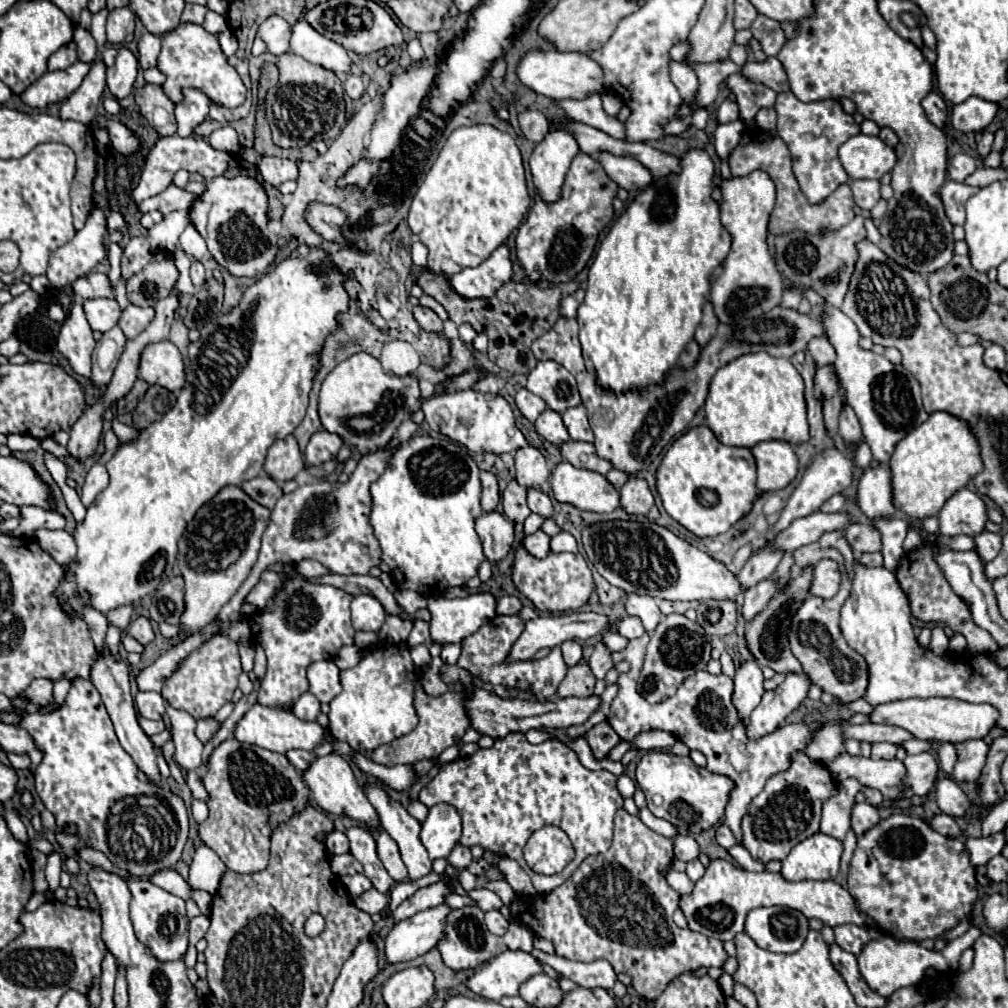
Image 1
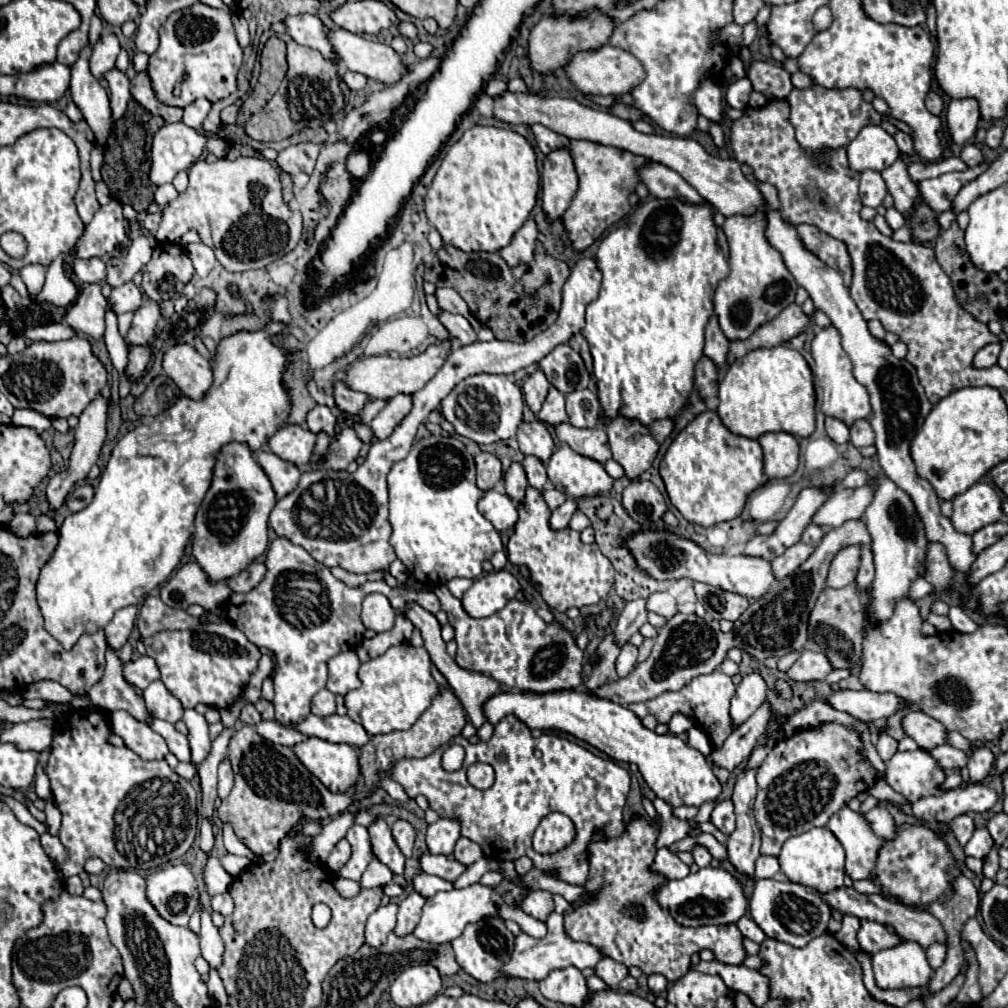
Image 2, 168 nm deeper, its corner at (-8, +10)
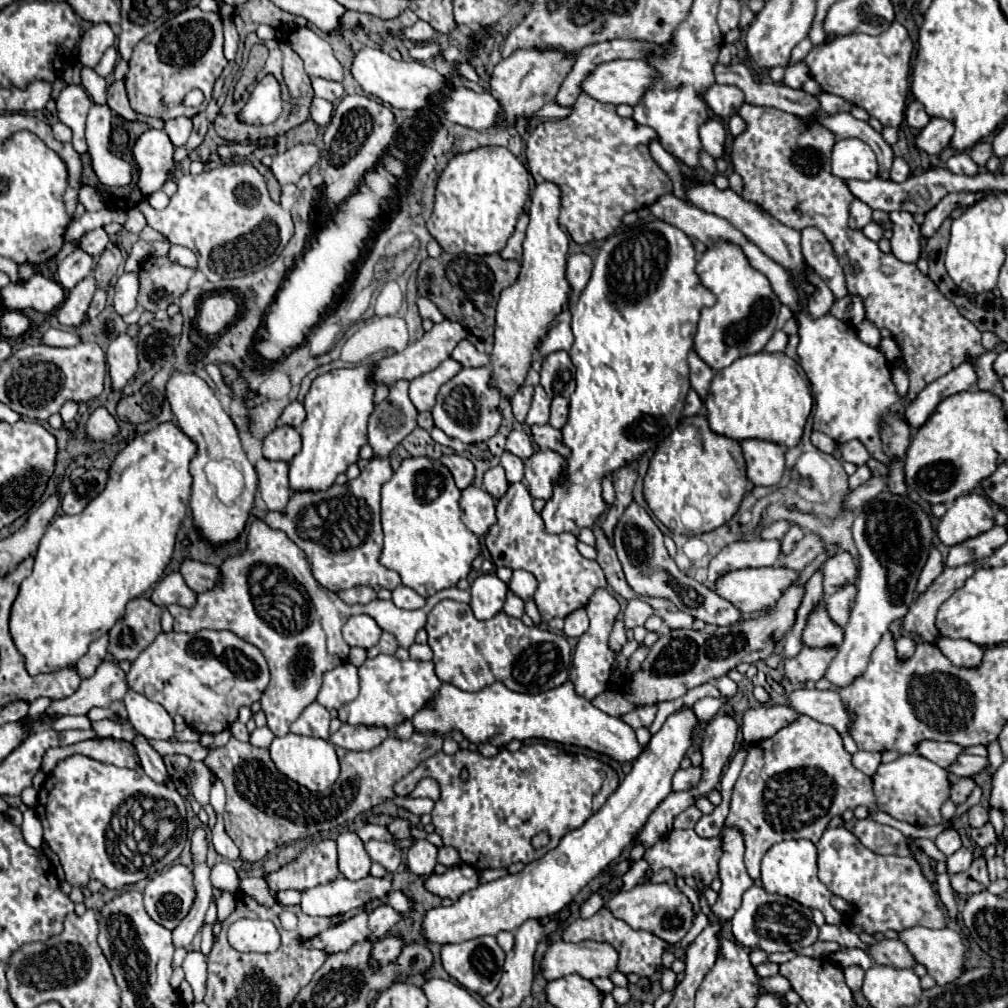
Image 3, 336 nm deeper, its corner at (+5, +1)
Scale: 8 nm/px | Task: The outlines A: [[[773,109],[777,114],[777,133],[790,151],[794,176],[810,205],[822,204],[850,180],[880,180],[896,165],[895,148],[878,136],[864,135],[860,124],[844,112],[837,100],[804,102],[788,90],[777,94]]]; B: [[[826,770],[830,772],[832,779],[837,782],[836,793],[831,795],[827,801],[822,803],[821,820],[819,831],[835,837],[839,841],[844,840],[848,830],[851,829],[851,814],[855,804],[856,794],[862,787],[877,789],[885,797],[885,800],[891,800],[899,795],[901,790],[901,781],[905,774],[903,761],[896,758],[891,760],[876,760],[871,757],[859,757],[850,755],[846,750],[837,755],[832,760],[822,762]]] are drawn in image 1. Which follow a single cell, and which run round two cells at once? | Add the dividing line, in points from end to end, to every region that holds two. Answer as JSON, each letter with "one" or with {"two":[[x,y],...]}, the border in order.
{"A":{"two":[[860,132],[850,136],[838,150],[839,161],[851,179]]},"B":{"two":[[837,783],[852,777],[862,786]]}}

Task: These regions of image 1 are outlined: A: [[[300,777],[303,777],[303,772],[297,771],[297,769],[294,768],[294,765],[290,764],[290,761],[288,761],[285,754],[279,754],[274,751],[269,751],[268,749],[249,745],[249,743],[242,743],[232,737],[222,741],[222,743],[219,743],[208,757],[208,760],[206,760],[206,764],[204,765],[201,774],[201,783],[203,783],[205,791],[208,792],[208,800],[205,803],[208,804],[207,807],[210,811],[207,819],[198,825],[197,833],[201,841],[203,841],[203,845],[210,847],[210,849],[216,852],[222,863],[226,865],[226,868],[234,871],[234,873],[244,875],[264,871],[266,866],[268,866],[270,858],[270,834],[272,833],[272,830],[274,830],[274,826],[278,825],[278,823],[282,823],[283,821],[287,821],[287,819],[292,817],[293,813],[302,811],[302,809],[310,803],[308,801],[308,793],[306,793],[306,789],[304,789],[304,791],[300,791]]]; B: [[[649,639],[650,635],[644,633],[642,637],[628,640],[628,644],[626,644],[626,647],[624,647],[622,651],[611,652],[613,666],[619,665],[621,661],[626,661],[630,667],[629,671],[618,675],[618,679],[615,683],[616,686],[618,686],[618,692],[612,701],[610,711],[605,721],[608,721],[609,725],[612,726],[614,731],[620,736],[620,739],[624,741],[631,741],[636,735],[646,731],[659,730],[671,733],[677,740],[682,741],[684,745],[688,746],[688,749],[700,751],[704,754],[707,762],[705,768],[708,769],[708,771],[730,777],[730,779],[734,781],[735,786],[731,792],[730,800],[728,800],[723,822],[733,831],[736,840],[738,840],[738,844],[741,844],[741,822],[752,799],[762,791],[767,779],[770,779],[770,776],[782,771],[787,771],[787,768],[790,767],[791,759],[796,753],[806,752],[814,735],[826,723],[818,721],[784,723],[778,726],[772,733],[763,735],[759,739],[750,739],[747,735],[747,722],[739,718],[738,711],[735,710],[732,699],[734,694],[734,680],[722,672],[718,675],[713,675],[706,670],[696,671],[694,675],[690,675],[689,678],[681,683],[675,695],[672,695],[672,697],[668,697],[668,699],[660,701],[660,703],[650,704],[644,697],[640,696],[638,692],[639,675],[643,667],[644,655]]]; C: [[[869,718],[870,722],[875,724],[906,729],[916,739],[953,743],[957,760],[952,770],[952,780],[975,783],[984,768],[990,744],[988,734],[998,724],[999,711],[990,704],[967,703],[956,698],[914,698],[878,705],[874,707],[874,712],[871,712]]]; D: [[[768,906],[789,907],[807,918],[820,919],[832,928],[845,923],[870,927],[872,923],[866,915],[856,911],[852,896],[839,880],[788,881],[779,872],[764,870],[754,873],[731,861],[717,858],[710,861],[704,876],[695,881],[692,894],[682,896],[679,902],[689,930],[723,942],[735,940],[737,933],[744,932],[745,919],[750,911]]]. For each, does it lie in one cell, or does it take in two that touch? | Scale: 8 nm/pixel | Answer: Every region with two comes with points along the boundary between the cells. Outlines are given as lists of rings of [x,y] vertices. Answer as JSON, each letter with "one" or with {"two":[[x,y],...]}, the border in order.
{"A":"one","B":"one","C":{"two":[[987,739],[984,737],[967,738],[954,744]]},"D":"one"}

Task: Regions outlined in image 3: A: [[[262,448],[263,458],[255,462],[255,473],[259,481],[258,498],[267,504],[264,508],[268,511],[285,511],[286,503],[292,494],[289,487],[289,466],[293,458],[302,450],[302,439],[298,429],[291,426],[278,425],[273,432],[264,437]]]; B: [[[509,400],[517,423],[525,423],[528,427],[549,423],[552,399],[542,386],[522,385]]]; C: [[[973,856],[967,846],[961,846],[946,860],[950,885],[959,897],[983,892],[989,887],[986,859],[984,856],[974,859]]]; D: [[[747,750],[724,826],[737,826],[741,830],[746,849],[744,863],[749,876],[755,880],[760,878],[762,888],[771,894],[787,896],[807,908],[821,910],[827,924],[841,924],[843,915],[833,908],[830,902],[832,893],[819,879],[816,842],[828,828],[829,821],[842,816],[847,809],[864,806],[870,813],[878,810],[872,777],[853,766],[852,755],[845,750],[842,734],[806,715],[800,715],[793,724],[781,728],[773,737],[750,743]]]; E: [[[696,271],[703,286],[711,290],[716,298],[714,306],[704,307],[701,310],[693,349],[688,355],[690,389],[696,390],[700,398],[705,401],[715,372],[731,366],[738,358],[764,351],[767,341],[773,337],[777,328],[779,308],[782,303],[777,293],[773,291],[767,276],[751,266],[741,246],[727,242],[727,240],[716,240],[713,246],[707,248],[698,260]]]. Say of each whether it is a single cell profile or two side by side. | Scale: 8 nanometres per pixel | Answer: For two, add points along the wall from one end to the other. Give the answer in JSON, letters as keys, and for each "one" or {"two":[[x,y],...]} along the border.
{"A":{"two":[[263,457],[283,461],[287,465]]},"B":{"two":[[534,387],[530,405],[525,422]]},"C":{"two":[[974,859],[966,869],[950,876]]},"D":{"two":[[815,843],[800,837],[784,839],[774,844],[760,862],[760,877]]},"E":{"two":[[693,349],[704,360],[715,371]]}}

